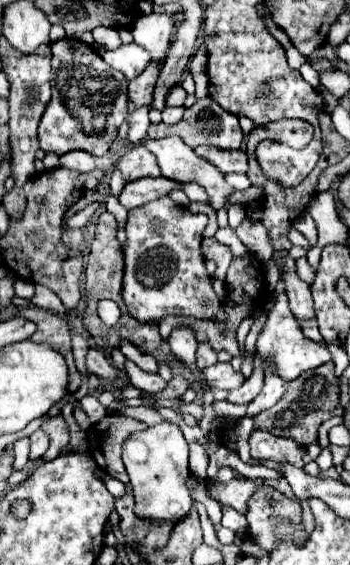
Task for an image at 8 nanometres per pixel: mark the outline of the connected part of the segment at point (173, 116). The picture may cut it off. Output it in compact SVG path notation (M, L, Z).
M165 107L163 109L163 123L165 125L173 125L173 123L177 123L181 117L183 117L183 111L185 111L185 107Z

